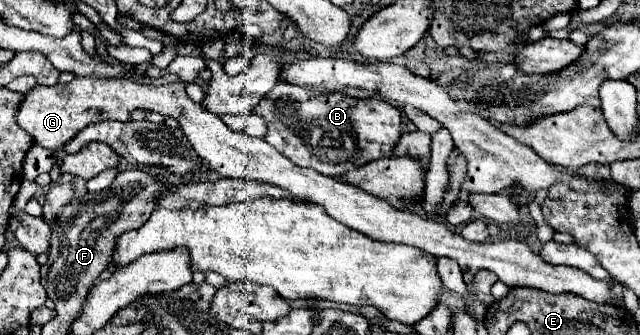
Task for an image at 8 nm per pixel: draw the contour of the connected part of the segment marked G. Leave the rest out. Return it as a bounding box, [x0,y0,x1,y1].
[16,56,624,306]

